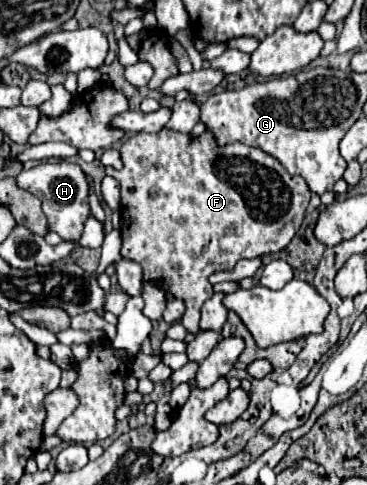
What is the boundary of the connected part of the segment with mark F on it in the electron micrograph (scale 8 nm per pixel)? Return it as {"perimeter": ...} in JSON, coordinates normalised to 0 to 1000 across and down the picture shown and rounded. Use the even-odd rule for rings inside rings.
{"perimeter":[[[458,262],[431,274],[371,274],[327,303],[327,328],[332,348],[289,344],[289,361],[322,369],[332,394],[332,530],[381,542],[398,579],[441,575],[452,604],[496,612],[507,625],[496,670],[529,691],[545,682],[545,633],[578,608],[567,571],[589,559],[632,559],[654,534],[768,518],[817,472],[845,414],[834,373],[779,357],[747,324],[659,295],[599,303],[572,270],[540,287]],[[501,315],[512,320],[507,332],[496,328]]]}

